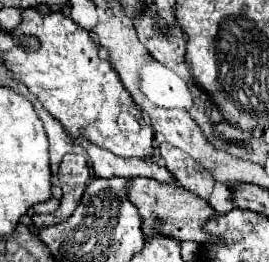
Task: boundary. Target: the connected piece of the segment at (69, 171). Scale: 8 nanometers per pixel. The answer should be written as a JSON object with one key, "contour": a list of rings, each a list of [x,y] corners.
{"contour":[[[67,154],[61,162],[59,168],[59,182],[61,182],[61,190],[63,190],[63,198],[61,204],[57,208],[57,212],[53,214],[35,214],[33,222],[37,226],[51,226],[57,222],[63,222],[65,218],[69,218],[73,214],[73,210],[79,206],[81,196],[85,192],[85,186],[91,178],[89,166],[85,156],[79,154]]]}

